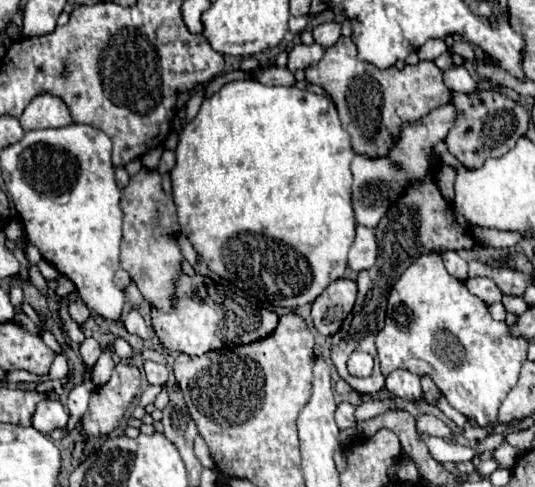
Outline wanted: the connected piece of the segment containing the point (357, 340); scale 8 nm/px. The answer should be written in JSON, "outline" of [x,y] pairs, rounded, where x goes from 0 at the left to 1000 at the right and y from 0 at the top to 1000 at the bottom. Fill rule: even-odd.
{"outline":[[[809,357],[794,366],[794,374],[776,378],[776,386],[761,386],[757,402],[750,402],[746,419],[731,423],[731,435],[716,444],[716,452],[701,468],[705,485],[705,538],[690,550],[671,559],[667,587],[667,620],[660,628],[660,641],[645,653],[641,669],[634,682],[622,690],[622,715],[619,715],[619,739],[641,776],[662,801],[675,811],[699,809],[718,797],[720,774],[712,764],[705,719],[701,710],[701,690],[716,674],[720,661],[720,637],[723,637],[723,608],[731,595],[731,583],[750,567],[757,550],[768,546],[768,538],[791,522],[791,517],[832,517],[832,513],[884,513],[888,509],[888,489],[880,476],[865,472],[847,439],[847,427],[839,415],[828,411],[821,386],[813,382]],[[679,719],[690,723],[699,735],[697,768],[690,776],[664,776],[649,764],[645,747],[656,723]]]}

